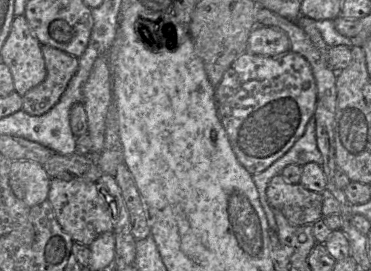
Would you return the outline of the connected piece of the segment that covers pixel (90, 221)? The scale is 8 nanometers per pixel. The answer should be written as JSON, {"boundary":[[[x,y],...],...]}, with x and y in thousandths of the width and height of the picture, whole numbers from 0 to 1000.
{"boundary":[[[137,657],[129,742],[146,771],[162,834],[199,893],[240,908],[275,860],[305,860],[307,838],[296,779],[253,672]]]}

